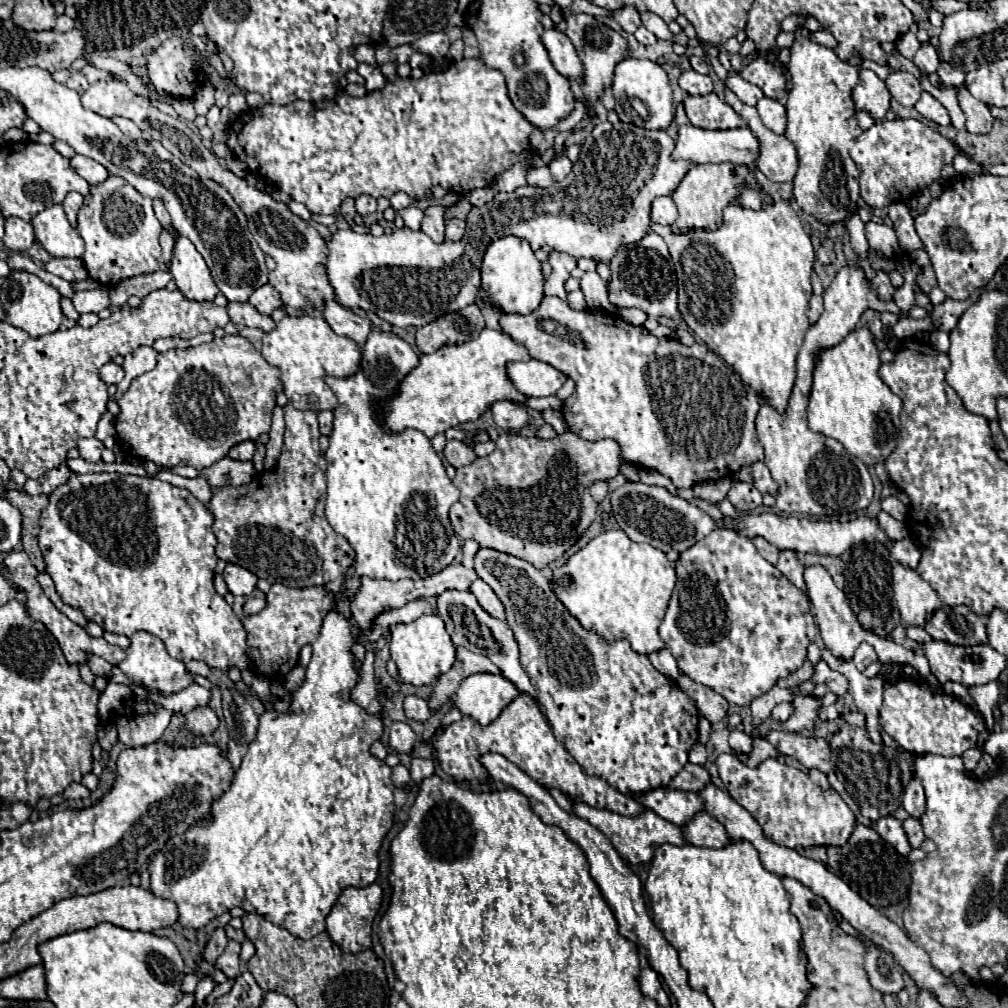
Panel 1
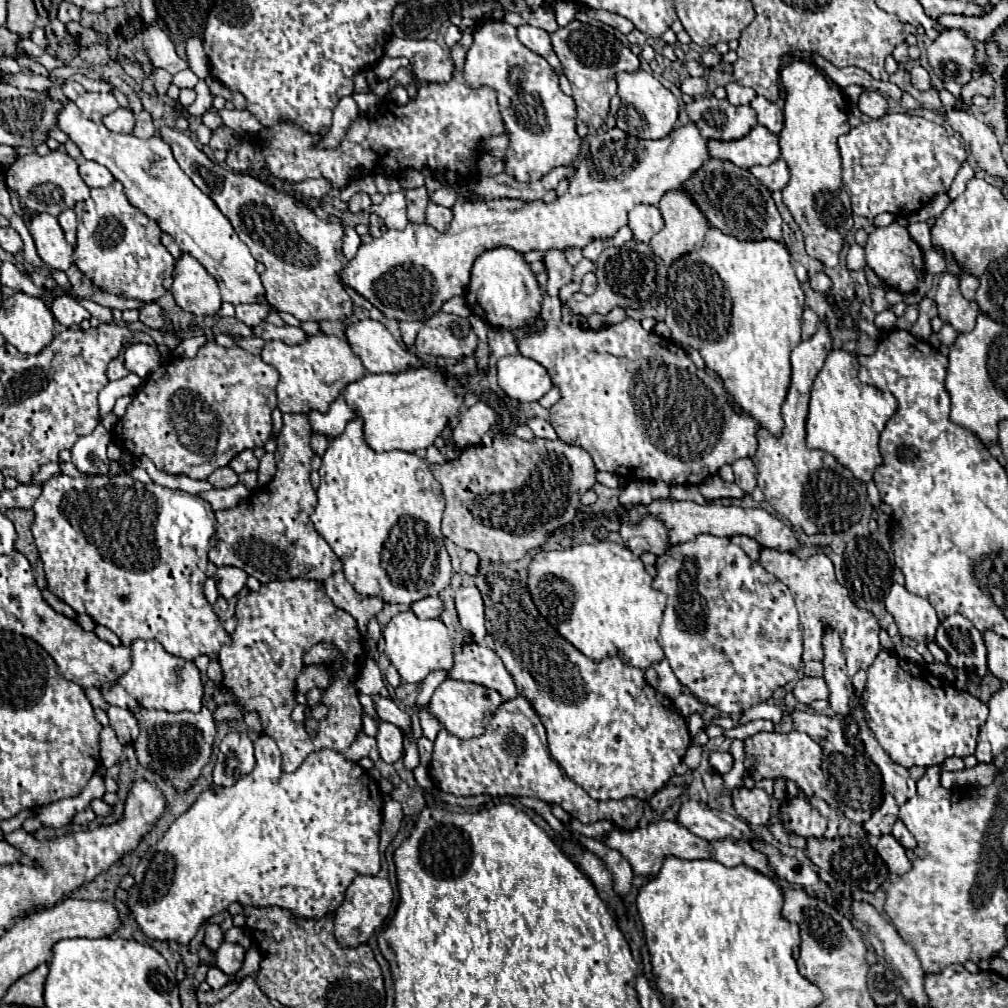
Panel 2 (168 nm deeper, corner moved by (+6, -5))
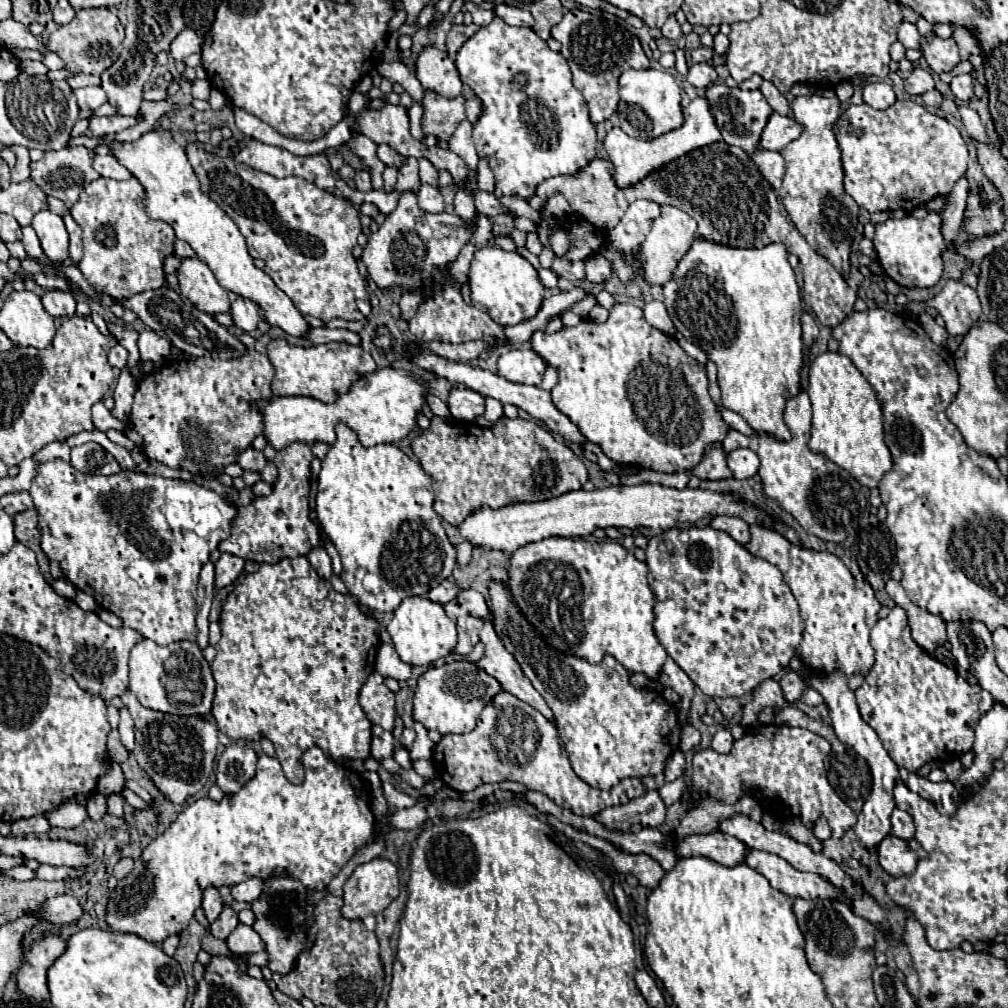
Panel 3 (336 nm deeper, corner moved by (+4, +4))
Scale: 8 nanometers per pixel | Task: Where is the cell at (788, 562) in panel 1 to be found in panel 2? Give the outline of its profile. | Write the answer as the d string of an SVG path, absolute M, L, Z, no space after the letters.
M762 549L760 551L760 565L772 573L778 581L782 581L790 593L794 595L798 613L800 613L800 623L804 631L804 661L818 659L822 661L824 653L820 647L820 637L824 633L824 627L830 625L834 627L844 643L844 655L848 663L848 675L856 675L860 669L868 669L874 663L874 657L880 653L880 643L878 643L878 621L872 613L858 609L850 595L848 589L842 587L836 577L834 577L834 565L826 555L812 555L806 561L798 559L794 553L788 551L776 551L776 549Z

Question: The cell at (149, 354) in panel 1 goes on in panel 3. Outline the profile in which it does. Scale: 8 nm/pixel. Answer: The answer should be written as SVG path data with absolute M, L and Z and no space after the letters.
M144 330L138 338L138 348L140 348L140 358L144 362L148 360L158 362L158 360L164 360L172 352L172 342L158 336L154 330Z

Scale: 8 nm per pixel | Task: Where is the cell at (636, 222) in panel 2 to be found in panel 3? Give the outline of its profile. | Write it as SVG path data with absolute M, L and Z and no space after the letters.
M634 200L634 202L628 206L626 214L622 216L622 220L618 222L618 226L608 232L610 244L612 244L616 250L620 250L620 252L636 252L636 250L640 248L640 244L644 242L644 238L648 236L652 222L654 222L658 216L660 216L660 206L658 206L656 202L650 202L650 200Z

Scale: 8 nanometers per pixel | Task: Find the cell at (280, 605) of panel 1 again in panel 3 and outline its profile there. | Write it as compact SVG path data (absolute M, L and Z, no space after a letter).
M306 556L284 558L284 560L278 560L276 564L260 564L260 568L256 572L246 574L244 582L240 582L228 594L228 598L222 606L222 612L220 612L220 630L222 630L222 638L216 644L216 658L210 664L214 678L216 678L216 696L214 696L212 716L214 716L220 732L224 732L232 740L246 740L246 742L258 742L262 736L266 736L274 744L276 758L278 758L286 778L292 784L304 782L304 766L302 766L300 758L312 746L322 748L324 754L334 762L340 758L348 758L348 760L362 758L364 760L370 756L370 740L372 740L370 728L372 728L372 724L368 724L368 718L358 704L358 694L360 694L360 688L364 686L364 680L374 672L374 660L376 660L376 652L380 646L380 634L378 634L380 624L376 622L376 618L372 614L364 614L360 610L360 606L352 594L336 592L328 580L324 580L316 574L316 570L310 566Z

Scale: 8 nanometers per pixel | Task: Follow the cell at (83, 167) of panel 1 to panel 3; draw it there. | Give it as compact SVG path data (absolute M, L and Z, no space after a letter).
M112 154L96 156L94 158L94 170L100 176L104 176L104 178L114 178L114 180L128 180L128 178L132 178L128 168L124 168Z

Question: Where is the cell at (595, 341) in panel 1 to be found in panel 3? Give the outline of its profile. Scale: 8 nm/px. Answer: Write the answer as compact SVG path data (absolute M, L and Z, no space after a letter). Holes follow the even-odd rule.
M614 304L610 318L602 324L594 320L580 320L574 328L562 328L556 334L536 332L532 348L546 364L556 368L558 384L552 388L554 406L566 414L582 434L598 444L604 454L616 462L636 468L650 468L656 472L686 472L692 470L712 442L724 440L728 424L716 412L708 396L706 368L678 346L678 342L656 330L644 320L644 314L634 304ZM638 366L638 386L628 386L630 374Z

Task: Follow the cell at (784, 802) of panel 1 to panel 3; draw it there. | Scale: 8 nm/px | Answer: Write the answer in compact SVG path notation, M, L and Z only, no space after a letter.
M720 728L712 738L712 748L720 754L726 754L732 748L732 744L734 744L734 738L732 738L728 728Z

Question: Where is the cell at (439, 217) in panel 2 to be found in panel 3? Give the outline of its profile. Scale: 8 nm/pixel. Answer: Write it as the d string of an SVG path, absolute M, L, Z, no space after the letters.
M422 184L418 190L418 206L426 212L442 212L444 200L442 200L440 190L430 184Z

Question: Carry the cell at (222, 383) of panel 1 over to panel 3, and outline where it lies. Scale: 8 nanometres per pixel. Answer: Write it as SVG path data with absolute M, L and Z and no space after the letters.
M248 350L248 354L244 354L242 358L234 358L234 360L214 360L214 358L196 358L196 360L176 360L176 362L170 362L170 364L164 364L158 372L152 372L152 374L146 374L140 382L138 382L138 388L136 388L136 394L134 394L134 402L132 402L132 416L130 416L130 422L136 426L138 434L142 436L142 452L146 454L148 460L156 460L156 462L162 462L164 466L168 468L176 468L176 470L188 470L192 474L198 474L198 472L212 472L212 470L218 470L218 468L224 468L228 464L234 464L240 456L240 452L244 452L244 448L248 448L252 444L252 440L262 434L262 416L256 408L252 408L252 400L258 400L258 398L264 398L264 400L270 400L272 398L272 392L270 392L270 382L274 378L274 368L268 360L268 356L256 352L256 350Z

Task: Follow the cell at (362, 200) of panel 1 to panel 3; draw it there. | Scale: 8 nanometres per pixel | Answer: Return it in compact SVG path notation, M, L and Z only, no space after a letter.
M358 170L356 176L354 176L354 182L356 182L356 188L362 190L362 192L370 192L370 190L372 190L370 172L368 172L368 170Z

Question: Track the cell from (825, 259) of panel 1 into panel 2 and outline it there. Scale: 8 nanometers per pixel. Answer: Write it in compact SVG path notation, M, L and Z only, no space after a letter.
M808 61L788 63L782 69L782 83L786 89L786 105L780 151L790 169L790 181L782 189L782 199L804 233L806 253L824 267L836 267L844 235L852 229L852 207L844 191L836 145L836 139L850 131L846 99L842 89L832 85Z

